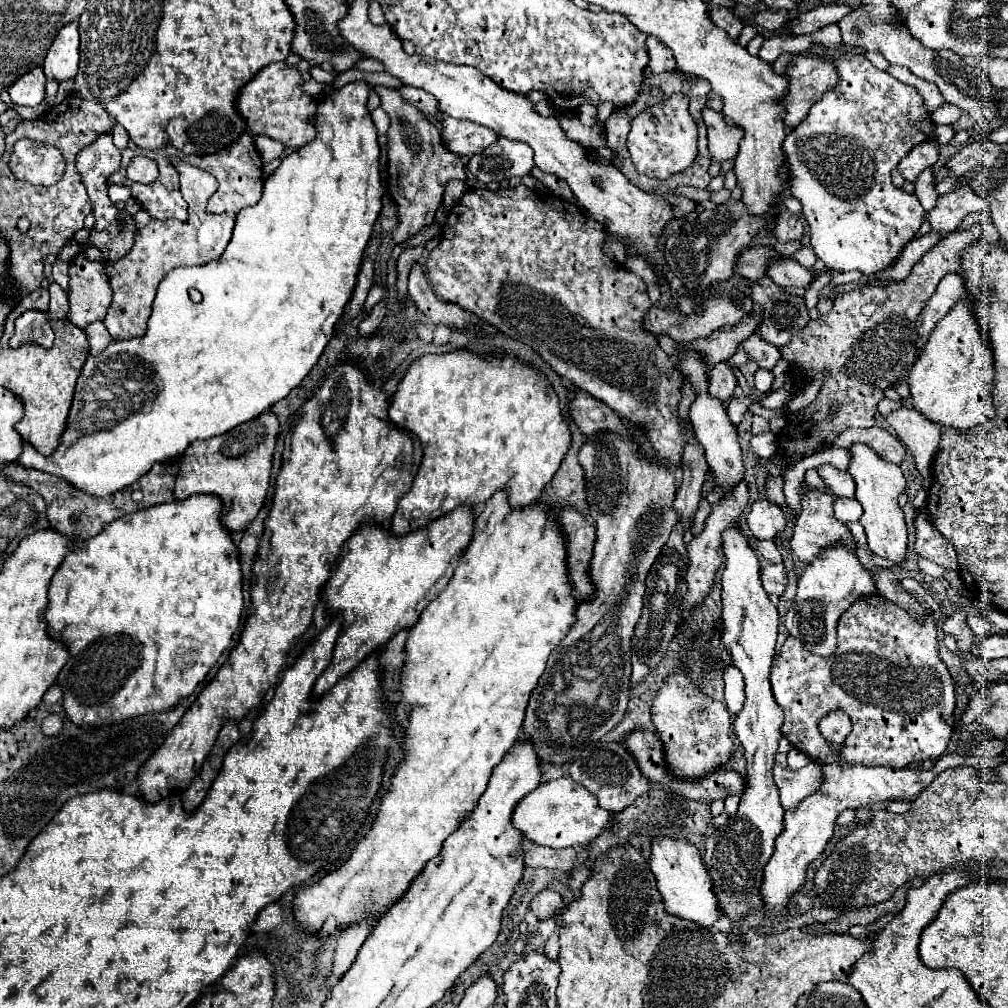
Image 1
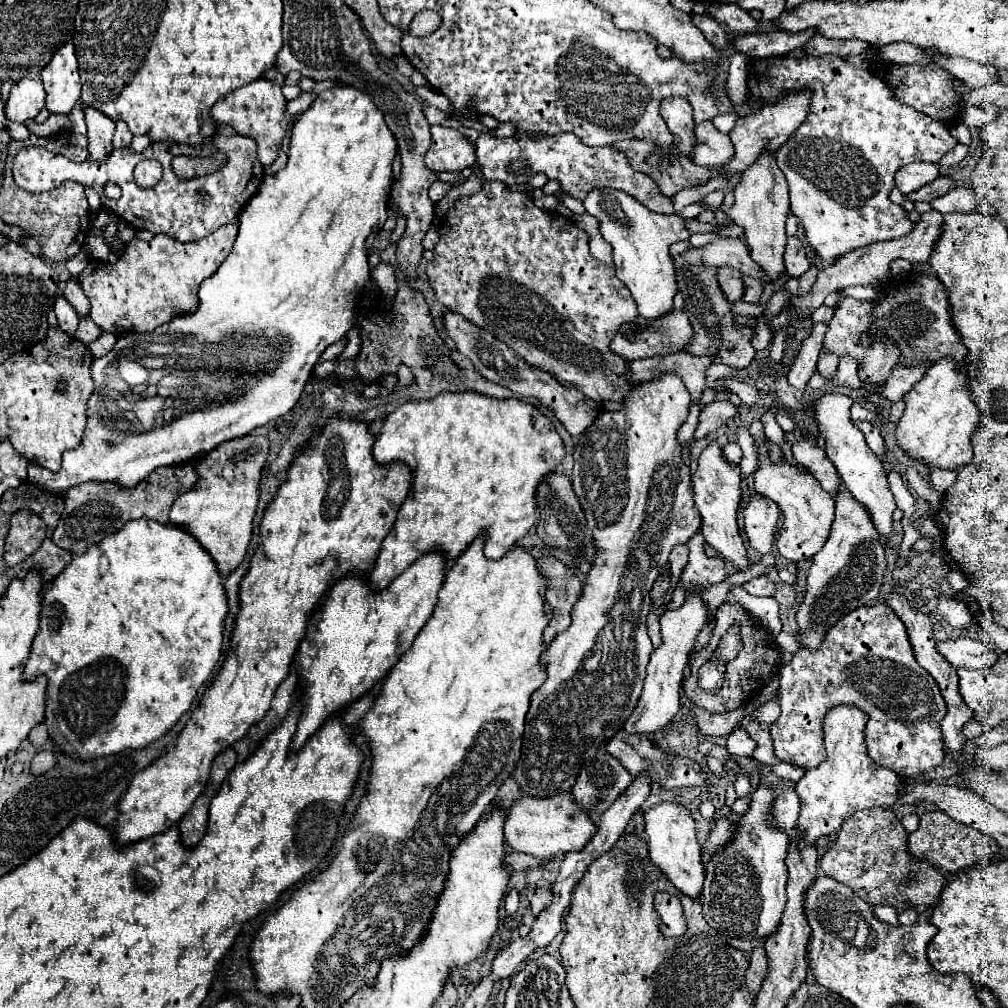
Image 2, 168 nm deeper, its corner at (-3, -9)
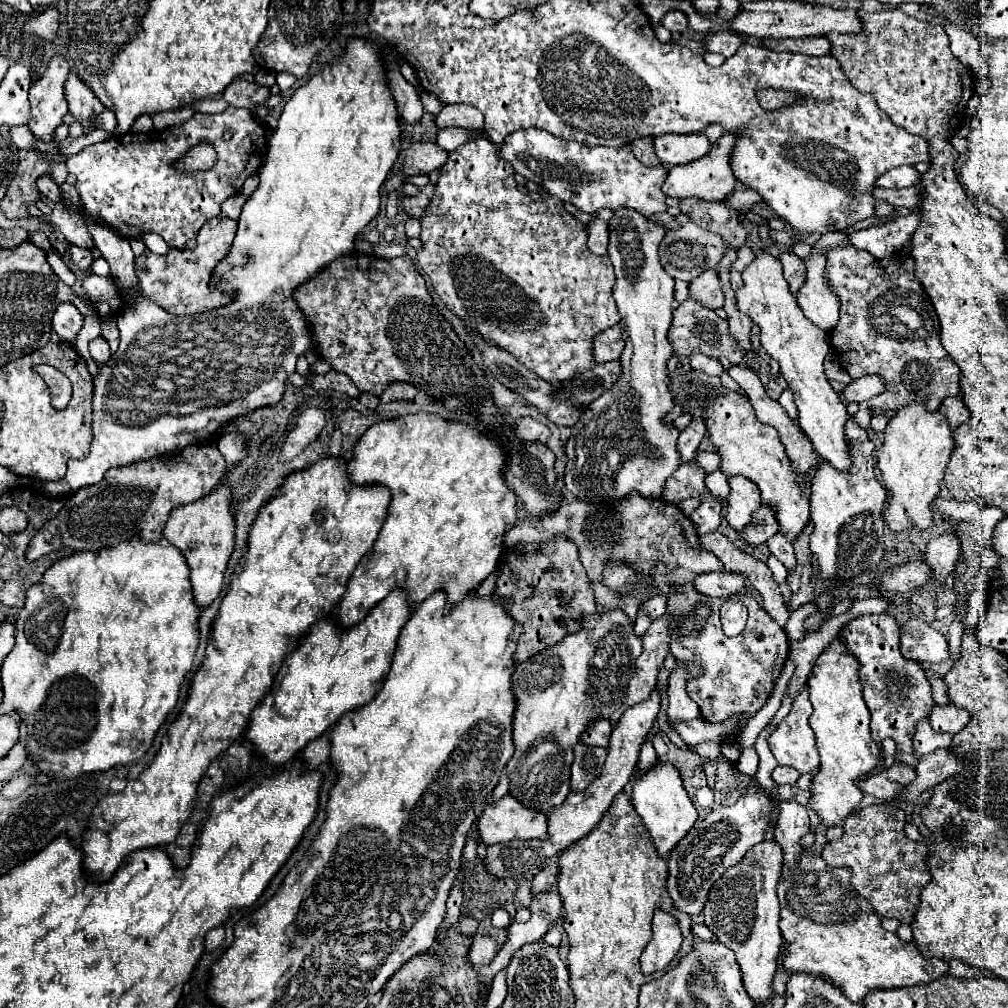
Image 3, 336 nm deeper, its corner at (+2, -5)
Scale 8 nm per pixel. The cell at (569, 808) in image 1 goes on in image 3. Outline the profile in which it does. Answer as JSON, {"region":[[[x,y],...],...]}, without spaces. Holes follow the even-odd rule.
{"region":[[[505,795],[499,801],[489,801],[483,815],[477,819],[479,837],[487,845],[507,843],[513,839],[541,839],[547,831],[547,813],[535,811]]]}

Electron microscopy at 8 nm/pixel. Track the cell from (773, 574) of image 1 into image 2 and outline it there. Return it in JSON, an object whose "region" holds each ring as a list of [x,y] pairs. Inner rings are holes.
{"region":[[[766,575],[754,577],[752,581],[742,583],[742,587],[744,587],[750,595],[756,595],[756,597],[772,597],[772,595],[776,593],[776,583],[770,581]]]}

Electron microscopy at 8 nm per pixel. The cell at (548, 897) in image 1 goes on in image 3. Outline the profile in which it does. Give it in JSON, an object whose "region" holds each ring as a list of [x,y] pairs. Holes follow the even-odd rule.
{"region":[[[553,857],[545,869],[541,869],[535,879],[533,879],[533,885],[531,885],[531,893],[533,895],[539,895],[539,893],[545,893],[551,889],[551,885],[557,881],[557,873],[559,873],[559,867],[557,867],[557,857]]]}

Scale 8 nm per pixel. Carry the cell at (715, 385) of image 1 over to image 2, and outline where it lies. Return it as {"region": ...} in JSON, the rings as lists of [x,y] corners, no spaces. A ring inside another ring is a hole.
{"region":[[[714,401],[710,403],[702,413],[700,413],[700,421],[698,427],[694,431],[694,443],[708,437],[712,431],[716,431],[720,425],[724,425],[730,417],[734,417],[736,407],[728,401]]]}

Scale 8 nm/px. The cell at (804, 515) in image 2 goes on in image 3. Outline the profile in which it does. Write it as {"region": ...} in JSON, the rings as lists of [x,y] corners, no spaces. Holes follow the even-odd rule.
{"region":[[[683,369],[681,373],[669,373],[669,377],[671,393],[675,395],[675,401],[681,401],[685,405],[683,411],[689,411],[693,417],[707,419],[707,431],[723,459],[721,471],[729,477],[741,475],[751,479],[761,489],[763,503],[769,503],[769,507],[777,511],[777,533],[795,543],[809,523],[809,497],[803,493],[807,479],[801,479],[801,475],[793,469],[777,431],[769,425],[759,423],[753,415],[753,407],[749,407],[749,399],[723,387],[719,377]]]}

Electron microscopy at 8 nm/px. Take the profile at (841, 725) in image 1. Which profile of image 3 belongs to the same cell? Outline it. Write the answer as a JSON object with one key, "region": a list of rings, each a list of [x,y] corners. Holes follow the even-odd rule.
{"region":[[[833,641],[817,659],[813,667],[813,675],[809,677],[809,701],[813,705],[813,715],[809,717],[809,725],[815,731],[817,737],[817,749],[821,755],[821,767],[811,779],[811,797],[809,797],[809,809],[815,811],[819,821],[833,825],[843,825],[849,813],[853,813],[865,793],[859,787],[859,781],[863,781],[875,767],[879,767],[879,747],[869,735],[869,709],[861,697],[861,683],[857,677],[857,661],[845,653],[845,647],[837,641]]]}

